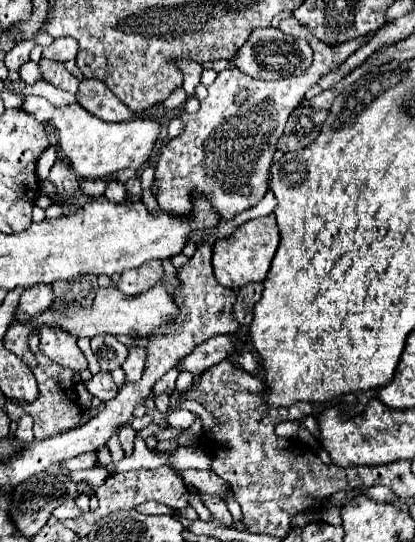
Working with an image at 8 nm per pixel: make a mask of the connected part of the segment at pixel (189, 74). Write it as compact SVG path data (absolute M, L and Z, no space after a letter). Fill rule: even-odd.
M181 60L179 66L183 70L183 90L187 92L187 96L195 96L195 88L201 82L203 66L197 62L189 62L189 60Z

